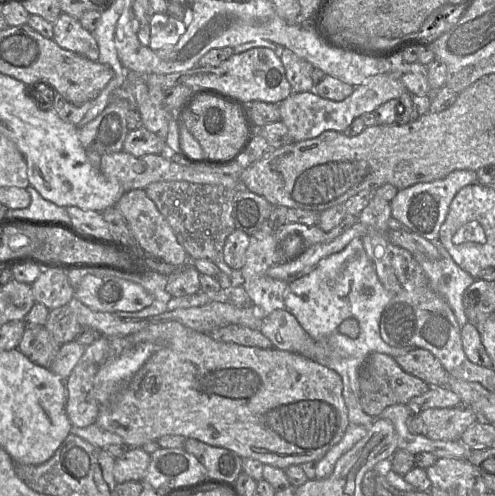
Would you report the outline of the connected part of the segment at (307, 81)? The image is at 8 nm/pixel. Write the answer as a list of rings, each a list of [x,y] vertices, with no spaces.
[[[280,47],[280,59],[285,69],[286,78],[291,85],[292,93],[314,90],[312,80],[313,65],[297,56],[290,49]]]

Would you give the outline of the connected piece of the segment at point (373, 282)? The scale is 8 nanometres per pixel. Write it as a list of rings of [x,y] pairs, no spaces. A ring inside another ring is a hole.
[[[361,238],[352,239],[348,245],[337,253],[333,253],[323,258],[319,263],[305,276],[289,283],[289,290],[285,294],[285,309],[287,309],[299,322],[301,327],[317,342],[327,345],[327,359],[324,364],[326,367],[334,370],[343,382],[343,398],[347,408],[349,425],[342,439],[334,445],[322,459],[317,462],[316,478],[323,479],[330,476],[333,472],[337,460],[348,450],[350,450],[359,440],[366,436],[369,426],[375,421],[375,418],[366,414],[360,405],[359,400],[359,371],[365,360],[372,353],[384,353],[393,358],[405,355],[417,347],[394,347],[387,344],[380,334],[380,320],[383,311],[392,298],[389,292],[380,282],[373,262],[368,257],[363,248]],[[371,288],[372,292],[365,294],[363,290]],[[348,318],[355,318],[359,322],[360,333],[357,338],[350,338],[339,332],[339,325]]]

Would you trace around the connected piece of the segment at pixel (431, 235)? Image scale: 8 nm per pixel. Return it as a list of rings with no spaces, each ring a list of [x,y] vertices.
[[[456,170],[445,178],[426,183],[417,183],[397,192],[391,201],[391,217],[405,225],[405,230],[414,232],[429,241],[439,240],[449,206],[455,195],[463,187],[478,182],[477,173],[471,170]]]

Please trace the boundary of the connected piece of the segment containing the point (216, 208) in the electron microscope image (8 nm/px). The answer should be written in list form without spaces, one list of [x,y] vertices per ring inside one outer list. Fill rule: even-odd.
[[[160,181],[149,184],[145,191],[172,227],[190,259],[208,259],[227,274],[233,284],[243,285],[241,271],[232,270],[223,254],[226,239],[236,230],[233,219],[234,198],[241,188],[187,181]]]

